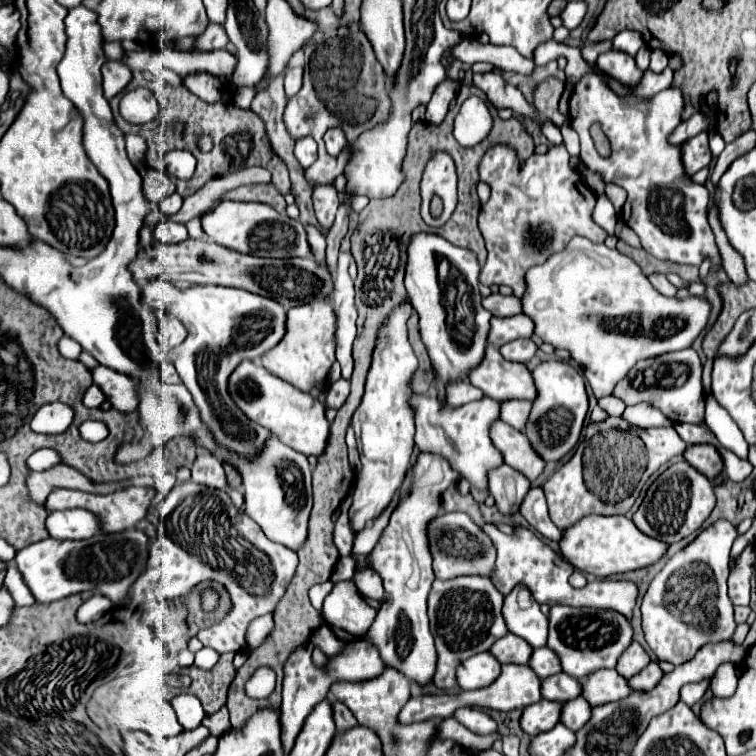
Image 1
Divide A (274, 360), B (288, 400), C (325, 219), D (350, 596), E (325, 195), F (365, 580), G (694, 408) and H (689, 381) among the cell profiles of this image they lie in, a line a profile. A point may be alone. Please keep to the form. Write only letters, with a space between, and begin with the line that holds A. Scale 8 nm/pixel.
A
B
C E
D
F
G H

